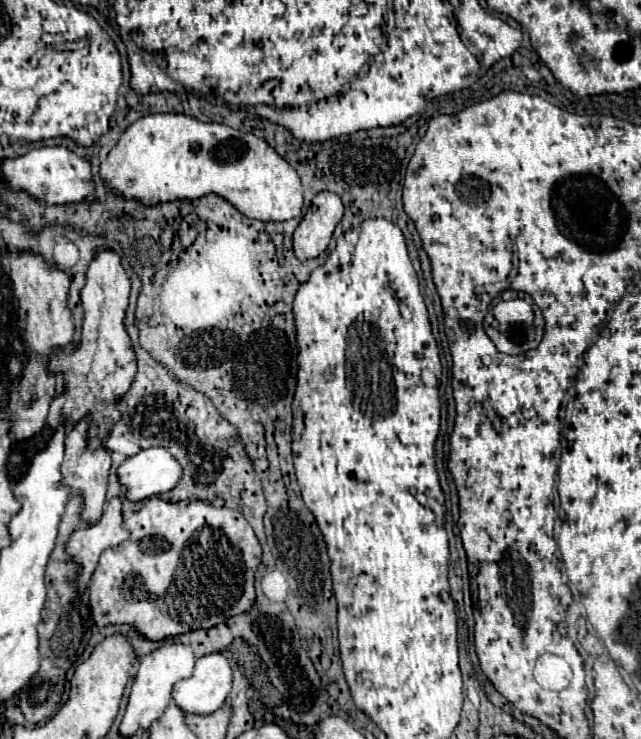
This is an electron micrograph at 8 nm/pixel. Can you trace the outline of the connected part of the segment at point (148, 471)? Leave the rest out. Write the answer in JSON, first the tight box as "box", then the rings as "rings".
{"box":[118,448,180,502],"rings":[[[164,448],[140,450],[118,466],[118,482],[124,486],[124,498],[130,502],[172,490],[180,476],[180,464]]]}

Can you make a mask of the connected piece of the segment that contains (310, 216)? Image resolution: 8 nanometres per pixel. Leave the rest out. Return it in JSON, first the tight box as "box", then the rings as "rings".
{"box":[294,192,344,260],"rings":[[[320,192],[314,196],[302,222],[294,230],[294,254],[300,260],[322,254],[332,238],[336,224],[342,220],[344,206],[338,194]]]}

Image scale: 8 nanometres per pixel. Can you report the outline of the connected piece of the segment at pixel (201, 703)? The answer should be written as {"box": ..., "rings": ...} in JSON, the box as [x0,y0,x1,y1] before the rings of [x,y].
{"box":[172,652,232,714],"rings":[[[214,652],[196,660],[194,674],[172,688],[172,698],[184,714],[212,714],[228,698],[232,688],[232,668],[224,652]]]}

